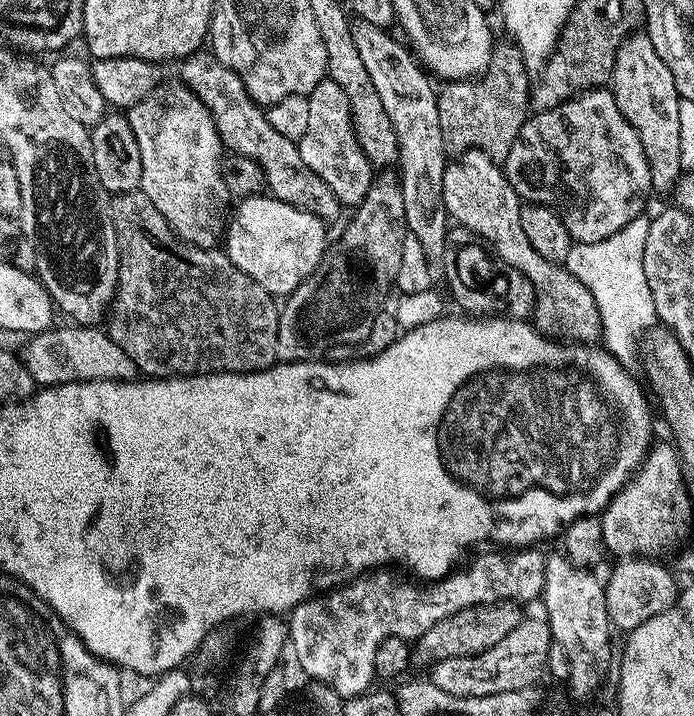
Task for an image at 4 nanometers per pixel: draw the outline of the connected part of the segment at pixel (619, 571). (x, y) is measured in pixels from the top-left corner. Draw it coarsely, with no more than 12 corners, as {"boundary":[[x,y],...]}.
{"boundary":[[622,558],[604,584],[613,629],[662,614],[678,584],[656,558]]}

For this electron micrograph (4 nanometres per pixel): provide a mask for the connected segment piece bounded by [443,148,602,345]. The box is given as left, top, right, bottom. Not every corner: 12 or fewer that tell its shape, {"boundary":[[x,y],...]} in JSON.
{"boundary":[[479,148],[447,165],[449,217],[536,291],[545,336],[587,345],[594,294],[522,231],[520,195]]}

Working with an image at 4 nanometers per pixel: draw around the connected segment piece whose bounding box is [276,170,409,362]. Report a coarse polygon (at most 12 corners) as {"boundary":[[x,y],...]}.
{"boundary":[[391,171],[283,301],[276,359],[360,340],[409,235]]}

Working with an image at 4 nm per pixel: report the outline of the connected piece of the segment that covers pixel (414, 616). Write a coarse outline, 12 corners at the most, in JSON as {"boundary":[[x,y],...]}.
{"boundary":[[492,550],[442,579],[373,570],[287,617],[290,652],[342,698],[382,638],[463,608],[539,601],[545,553]]}

